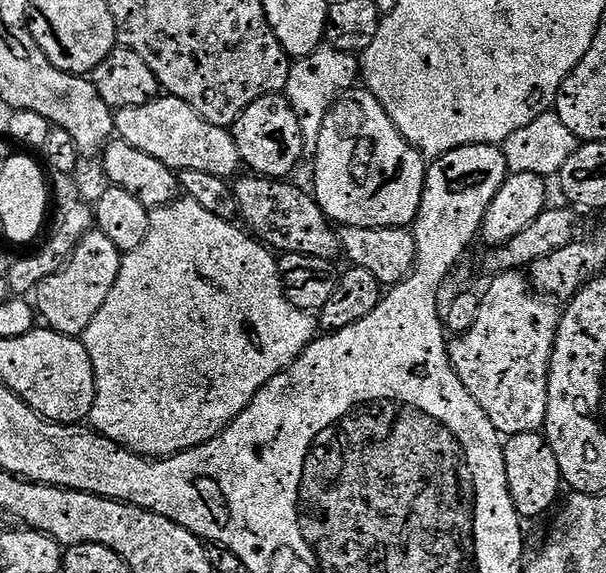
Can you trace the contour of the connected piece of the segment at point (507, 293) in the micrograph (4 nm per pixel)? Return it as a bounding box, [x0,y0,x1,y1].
[449,272,559,435]

